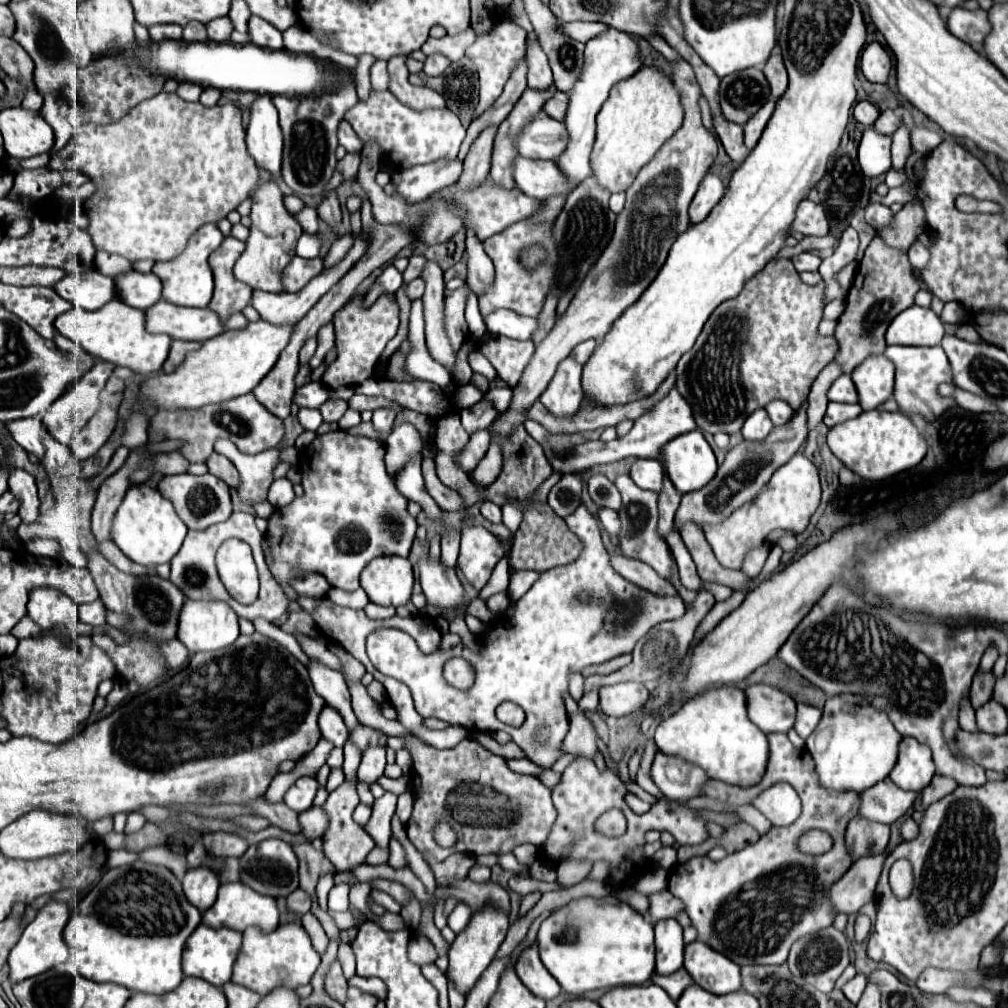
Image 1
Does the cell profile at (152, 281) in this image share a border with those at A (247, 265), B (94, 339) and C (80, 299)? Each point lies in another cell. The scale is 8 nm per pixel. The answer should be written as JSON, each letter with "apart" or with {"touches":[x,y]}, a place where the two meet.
{"A":"apart","B":{"touches":[128,304]},"C":{"touches":[114,286]}}

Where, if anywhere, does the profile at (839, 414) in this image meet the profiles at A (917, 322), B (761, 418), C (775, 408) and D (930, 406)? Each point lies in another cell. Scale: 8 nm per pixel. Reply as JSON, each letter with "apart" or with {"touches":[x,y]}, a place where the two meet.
{"A":"apart","B":"apart","C":"apart","D":"apart"}

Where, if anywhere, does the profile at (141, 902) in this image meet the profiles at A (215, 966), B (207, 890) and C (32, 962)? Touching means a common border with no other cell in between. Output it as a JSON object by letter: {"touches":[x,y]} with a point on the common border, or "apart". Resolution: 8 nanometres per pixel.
{"A":{"touches":[184,948]},"B":{"touches":[187,899]},"C":{"touches":[62,934]}}

